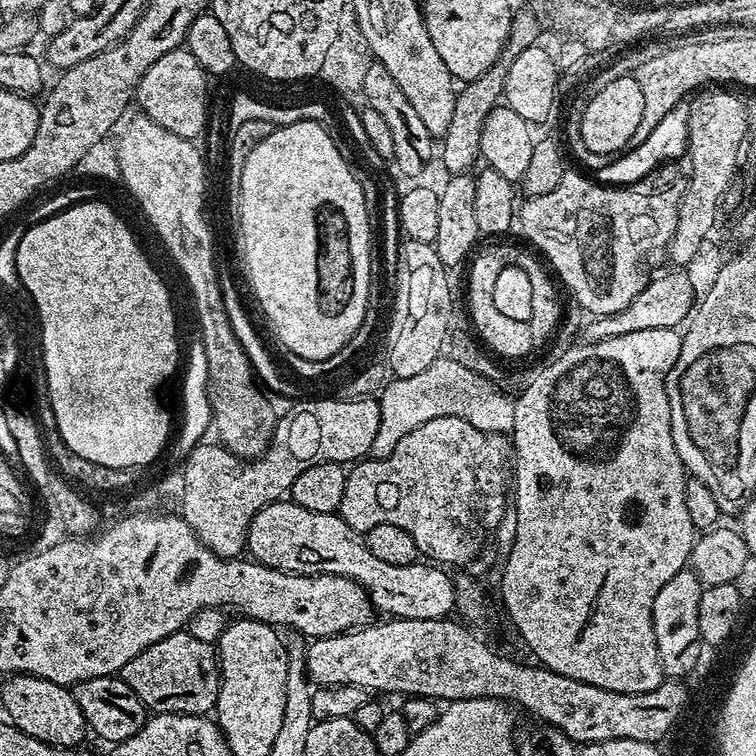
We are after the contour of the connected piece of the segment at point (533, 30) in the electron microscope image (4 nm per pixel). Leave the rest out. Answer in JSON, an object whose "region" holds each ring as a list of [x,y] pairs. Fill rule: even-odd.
{"region":[[[517,11],[512,17],[508,42],[505,44],[505,49],[500,52],[494,66],[490,66],[486,73],[478,78],[467,81],[459,89],[455,100],[454,115],[450,118],[450,126],[447,127],[447,132],[441,141],[442,162],[447,173],[461,175],[469,171],[471,169],[469,167],[479,159],[482,126],[489,113],[497,107],[499,100],[503,97],[506,76],[510,72],[511,63],[517,58],[518,53],[537,43],[539,30],[538,18],[532,11]]]}

